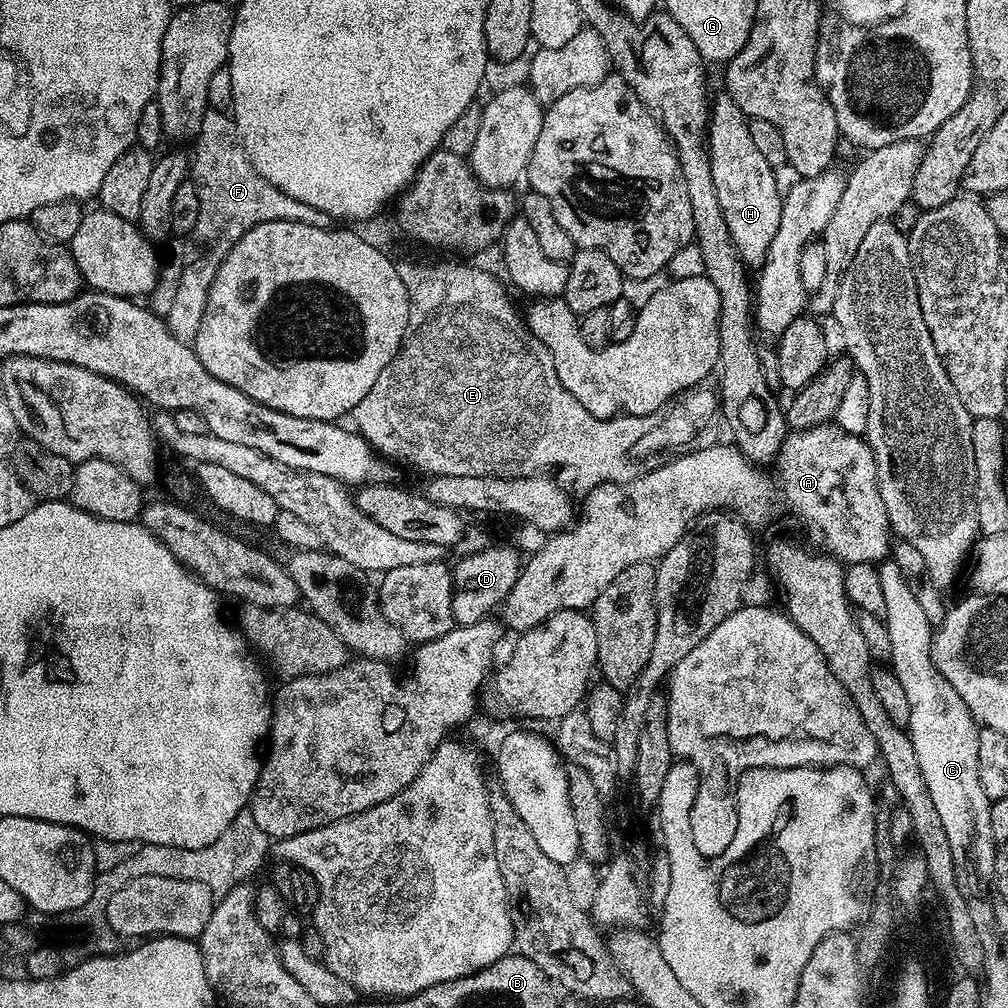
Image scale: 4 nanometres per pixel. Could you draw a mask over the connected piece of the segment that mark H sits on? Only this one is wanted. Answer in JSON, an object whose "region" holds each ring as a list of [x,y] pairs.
{"region":[[[726,94],[713,99],[710,104],[708,121],[708,157],[710,158],[710,174],[714,174],[714,194],[718,194],[718,206],[722,206],[722,218],[726,218],[726,226],[730,230],[730,238],[740,255],[740,261],[746,266],[759,266],[764,263],[770,250],[770,242],[774,242],[774,234],[778,234],[778,222],[782,222],[782,193],[774,182],[774,169],[762,153],[754,147],[750,138],[749,117]]]}

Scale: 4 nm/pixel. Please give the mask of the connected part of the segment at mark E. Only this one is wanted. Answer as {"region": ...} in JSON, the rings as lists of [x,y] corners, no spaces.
{"region":[[[400,262],[396,264],[396,269],[402,278],[402,282],[406,286],[408,297],[410,298],[410,318],[408,319],[406,330],[404,331],[404,340],[400,343],[400,349],[396,351],[396,357],[382,370],[382,374],[378,374],[378,382],[374,382],[374,386],[370,386],[370,392],[366,394],[366,398],[362,398],[362,402],[358,402],[358,406],[353,408],[350,413],[351,419],[356,419],[356,424],[354,424],[355,431],[359,432],[360,435],[376,449],[377,453],[383,454],[388,458],[397,456],[400,460],[409,460],[414,467],[421,468],[422,471],[428,472],[427,474],[431,474],[432,476],[534,476],[548,470],[544,468],[577,468],[577,470],[589,480],[589,485],[592,486],[607,484],[615,481],[617,477],[619,477],[616,475],[624,468],[624,455],[631,450],[632,444],[633,448],[639,445],[640,440],[652,429],[654,423],[652,416],[623,415],[610,420],[599,420],[596,416],[591,416],[590,413],[564,389],[562,382],[558,382],[558,374],[554,370],[554,358],[550,358],[550,350],[546,350],[546,346],[542,346],[542,342],[538,342],[538,338],[528,328],[525,317],[521,315],[521,313],[520,316],[516,313],[516,308],[512,305],[511,298],[504,293],[505,285],[503,283],[500,285],[490,273],[483,272],[480,268],[471,268],[468,264],[403,264]]]}

